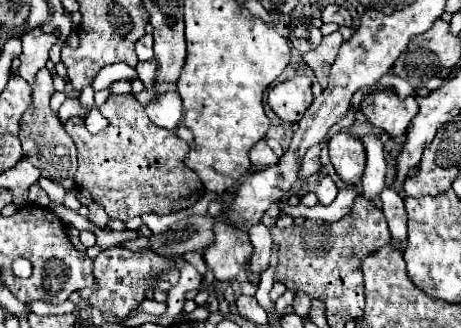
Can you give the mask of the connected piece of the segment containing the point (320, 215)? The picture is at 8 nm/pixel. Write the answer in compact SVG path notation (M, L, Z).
M348 186L346 190L340 190L336 200L324 208L314 206L314 208L306 208L306 206L291 206L288 203L281 205L281 210L285 211L286 214L291 215L293 218L304 216L304 218L310 218L310 220L322 220L328 223L338 222L340 218L344 218L350 208L352 208L352 202L354 198L358 196L356 188L354 186Z

